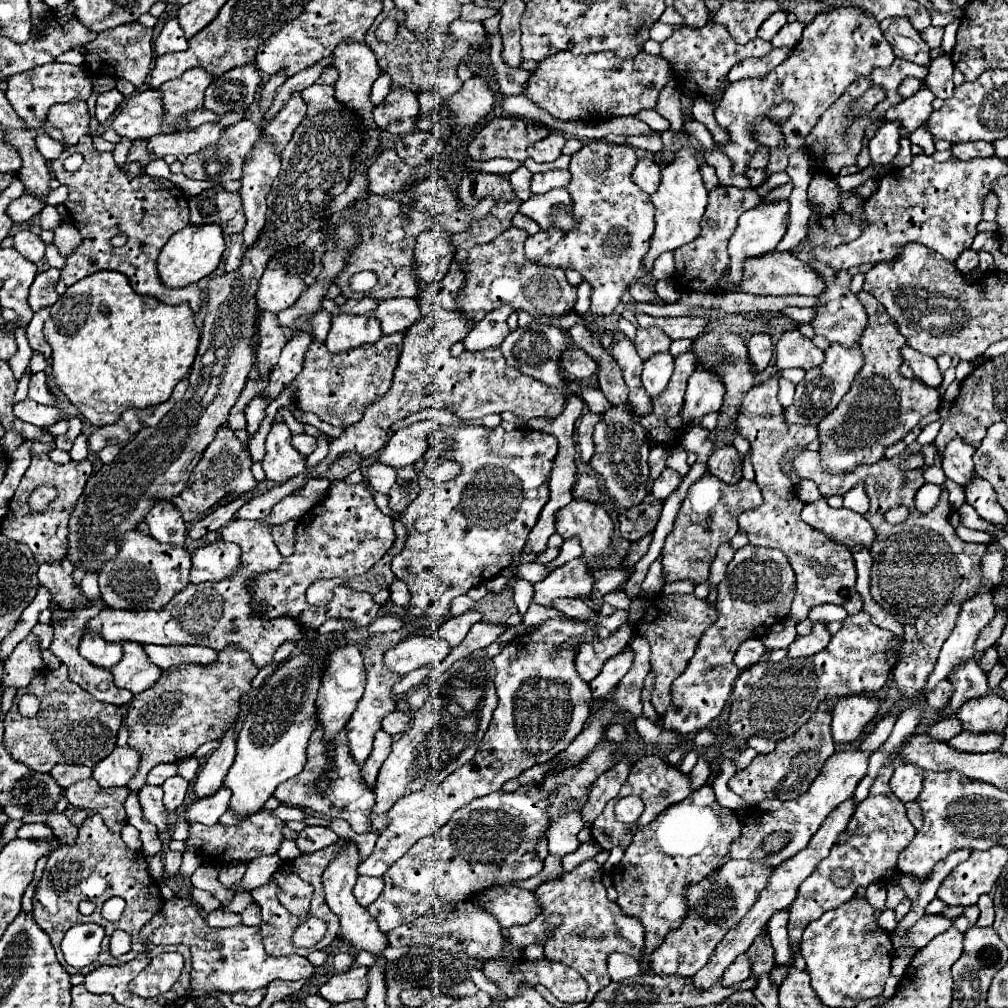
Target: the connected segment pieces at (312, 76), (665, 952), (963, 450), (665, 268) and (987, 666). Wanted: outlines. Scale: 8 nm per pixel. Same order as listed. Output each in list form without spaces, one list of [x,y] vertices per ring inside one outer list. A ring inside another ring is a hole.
[[[324,58],[324,60],[320,60],[318,64],[314,64],[312,68],[306,68],[304,72],[298,72],[296,76],[288,78],[288,80],[280,86],[280,92],[276,92],[270,110],[264,114],[264,120],[266,120],[266,122],[272,120],[272,118],[286,106],[286,102],[292,98],[294,92],[302,92],[304,88],[312,86],[312,84],[322,76],[322,72],[324,72],[326,68],[330,68],[332,64],[334,64],[334,58]]]
[[[730,860],[720,868],[720,872],[716,876],[714,874],[706,876],[704,882],[690,886],[688,888],[688,916],[684,918],[684,924],[676,932],[670,932],[666,936],[664,944],[660,944],[650,954],[650,972],[658,974],[658,976],[662,976],[662,974],[670,976],[676,972],[680,976],[694,976],[708,962],[710,954],[714,952],[718,942],[724,938],[728,928],[732,928],[732,924],[738,924],[740,918],[748,912],[748,908],[752,908],[752,904],[756,902],[756,896],[760,894],[760,888],[764,888],[770,874],[772,874],[772,868],[768,868],[764,864],[756,864],[750,860]]]
[[[952,440],[946,444],[944,450],[944,460],[942,460],[942,470],[944,474],[956,482],[958,486],[966,488],[974,478],[974,462],[972,462],[972,454],[976,448],[964,444],[962,440]]]
[[[666,252],[664,256],[660,256],[654,262],[654,270],[652,270],[652,278],[656,280],[664,280],[670,278],[674,274],[674,256],[670,252]]]
[[[992,646],[992,648],[988,648],[988,652],[980,658],[980,668],[982,668],[984,672],[990,672],[996,664],[998,664],[998,652],[996,652],[996,648]]]

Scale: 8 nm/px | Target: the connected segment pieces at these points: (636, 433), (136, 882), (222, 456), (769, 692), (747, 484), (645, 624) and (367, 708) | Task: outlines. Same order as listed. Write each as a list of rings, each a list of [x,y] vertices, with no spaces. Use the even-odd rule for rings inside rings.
[[[614,406],[608,412],[604,412],[602,422],[596,426],[594,432],[594,444],[596,444],[596,456],[592,458],[590,466],[592,470],[604,478],[606,492],[614,500],[614,510],[626,512],[628,508],[640,504],[644,500],[650,468],[648,468],[648,442],[644,440],[644,430],[632,420],[632,410],[628,406]]]
[[[92,814],[84,820],[84,824],[80,826],[80,834],[78,834],[78,842],[74,846],[62,844],[56,852],[52,852],[48,856],[44,874],[36,886],[36,894],[34,894],[34,920],[36,924],[50,936],[52,946],[56,948],[58,960],[62,962],[62,952],[60,952],[60,942],[64,938],[64,934],[68,932],[70,926],[78,924],[78,922],[96,922],[104,928],[106,936],[102,940],[102,952],[98,956],[98,961],[82,968],[82,974],[88,974],[90,970],[94,970],[97,966],[118,966],[124,962],[130,962],[132,958],[136,958],[140,952],[148,950],[148,946],[142,940],[140,930],[152,920],[152,916],[162,910],[164,906],[164,898],[160,896],[160,886],[156,880],[152,880],[152,876],[148,874],[148,864],[142,858],[142,854],[132,852],[120,838],[120,832],[110,832],[104,824],[104,820],[98,814]],[[112,896],[120,896],[126,900],[126,908],[120,916],[118,922],[108,922],[100,910],[104,906],[106,900],[110,900]],[[82,900],[90,900],[94,902],[96,910],[90,916],[82,916],[78,912],[78,904]],[[114,930],[124,930],[132,936],[132,950],[124,956],[110,956],[108,954],[108,944],[110,944],[110,936]]]
[[[222,426],[216,432],[216,438],[208,446],[208,450],[204,452],[202,460],[194,468],[192,476],[188,478],[186,488],[180,494],[176,494],[172,498],[172,502],[182,512],[182,518],[186,522],[196,522],[202,516],[206,516],[210,512],[210,508],[216,506],[220,500],[224,500],[228,496],[242,496],[246,492],[252,492],[256,488],[256,480],[254,480],[250,468],[252,468],[252,460],[250,460],[248,444],[240,442],[228,426]]]
[[[858,612],[844,620],[840,632],[834,634],[822,652],[808,658],[786,658],[776,664],[762,660],[746,668],[736,678],[730,696],[728,732],[736,742],[734,748],[744,748],[738,744],[746,744],[752,736],[780,742],[806,724],[820,702],[880,690],[898,662],[902,644],[904,638],[896,638],[890,630],[874,626],[866,612]]]
[[[706,472],[698,482],[694,482],[688,488],[686,498],[682,500],[680,512],[676,516],[676,526],[666,538],[662,550],[662,564],[666,568],[668,582],[686,578],[694,580],[696,584],[706,582],[710,576],[710,564],[716,556],[716,548],[724,542],[730,542],[732,536],[738,532],[738,516],[760,504],[760,488],[754,481],[742,478],[738,484],[730,485]]]
[[[656,594],[650,598],[648,606],[644,608],[642,618],[636,622],[634,636],[642,636],[650,644],[652,652],[652,672],[656,674],[654,690],[650,696],[652,706],[658,714],[664,714],[670,704],[670,686],[676,676],[684,672],[690,658],[694,656],[696,644],[706,628],[710,628],[716,622],[716,608],[706,598],[696,598],[694,594]]]
[[[416,618],[408,624],[404,624],[400,630],[396,632],[386,632],[386,634],[374,634],[366,648],[362,648],[362,656],[364,656],[364,666],[366,666],[366,690],[364,690],[364,696],[358,700],[358,706],[354,710],[354,714],[350,716],[350,722],[348,722],[348,746],[350,746],[350,752],[352,756],[356,758],[358,764],[364,764],[364,760],[370,756],[372,752],[372,742],[374,742],[374,734],[380,730],[380,722],[386,714],[394,712],[396,710],[396,700],[392,696],[392,688],[396,682],[402,680],[402,674],[396,674],[396,672],[388,672],[388,668],[384,666],[384,652],[388,652],[390,648],[398,646],[404,638],[416,634],[418,630],[422,628],[430,628],[430,626],[440,626],[444,622],[444,618]]]

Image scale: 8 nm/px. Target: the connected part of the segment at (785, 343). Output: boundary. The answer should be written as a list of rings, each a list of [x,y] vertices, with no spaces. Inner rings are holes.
[[[798,330],[784,332],[782,338],[776,342],[778,370],[784,370],[784,368],[810,370],[822,362],[824,362],[824,352],[820,348],[816,348],[814,342]]]

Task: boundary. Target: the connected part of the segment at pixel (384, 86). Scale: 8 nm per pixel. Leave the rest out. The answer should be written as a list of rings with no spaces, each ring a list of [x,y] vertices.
[[[381,74],[374,82],[371,90],[370,98],[372,104],[380,104],[386,96],[388,96],[391,89],[391,78],[387,74]]]

